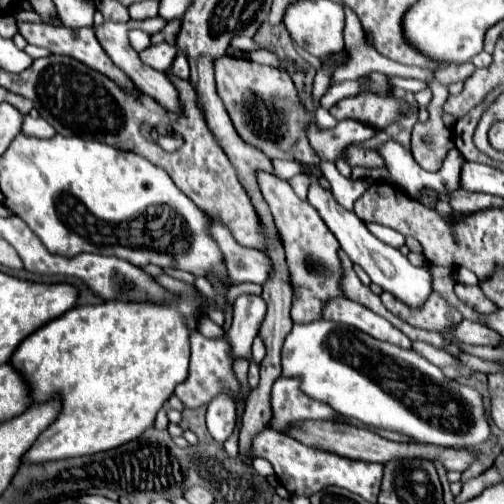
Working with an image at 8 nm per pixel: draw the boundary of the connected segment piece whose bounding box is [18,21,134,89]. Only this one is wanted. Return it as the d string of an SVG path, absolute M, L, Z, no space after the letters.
M18 21L18 33L32 45L38 45L38 47L46 47L50 49L50 53L58 53L58 55L68 55L68 57L74 57L82 63L86 63L88 67L108 75L110 79L114 79L120 87L124 89L132 89L134 83L124 75L124 71L120 71L112 59L106 55L106 51L102 49L102 45L98 43L96 35L94 35L94 29L72 29L72 27L64 27L64 25L46 25L46 23L26 23L26 21Z

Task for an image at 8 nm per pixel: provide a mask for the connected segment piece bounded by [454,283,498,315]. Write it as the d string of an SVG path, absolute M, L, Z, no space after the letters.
M456 285L456 297L464 303L464 305L468 305L468 307L472 307L478 315L490 315L490 313L494 313L498 307L482 293L482 289L480 287L466 287L466 285Z

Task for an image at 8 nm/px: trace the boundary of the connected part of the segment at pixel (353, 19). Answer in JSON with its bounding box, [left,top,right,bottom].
[332,9,432,83]

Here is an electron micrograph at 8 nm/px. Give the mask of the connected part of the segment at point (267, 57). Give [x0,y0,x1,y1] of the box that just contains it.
[244,51,278,67]

